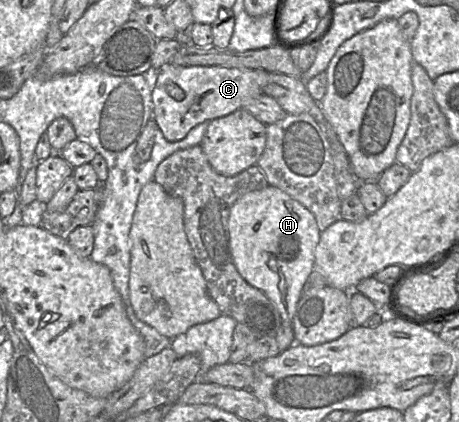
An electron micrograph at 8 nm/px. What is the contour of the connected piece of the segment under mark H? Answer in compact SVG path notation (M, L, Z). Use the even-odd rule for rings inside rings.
M269 185L246 193L234 203L228 228L239 274L276 305L282 323L292 324L303 286L315 268L315 250L321 234L315 216L286 192Z

